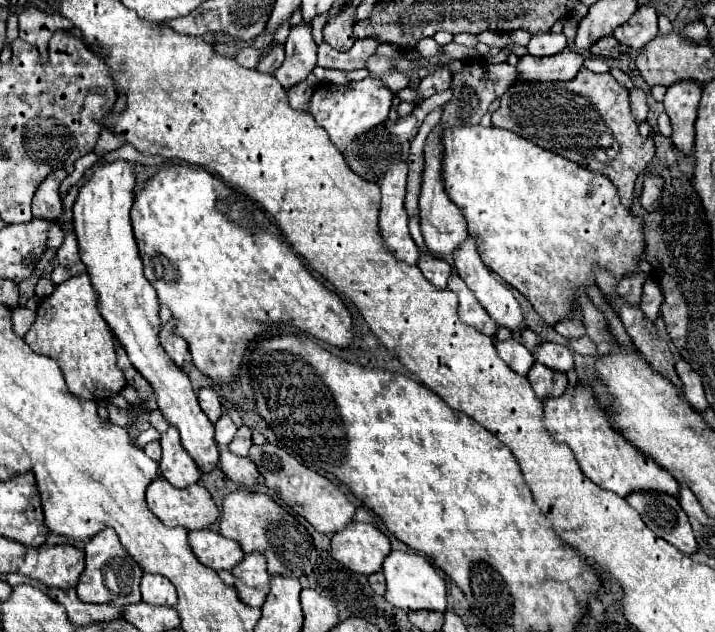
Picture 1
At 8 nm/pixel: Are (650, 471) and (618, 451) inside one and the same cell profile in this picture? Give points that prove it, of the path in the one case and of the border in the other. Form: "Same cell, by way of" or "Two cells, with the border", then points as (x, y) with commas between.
Same cell, by way of (631, 466)

